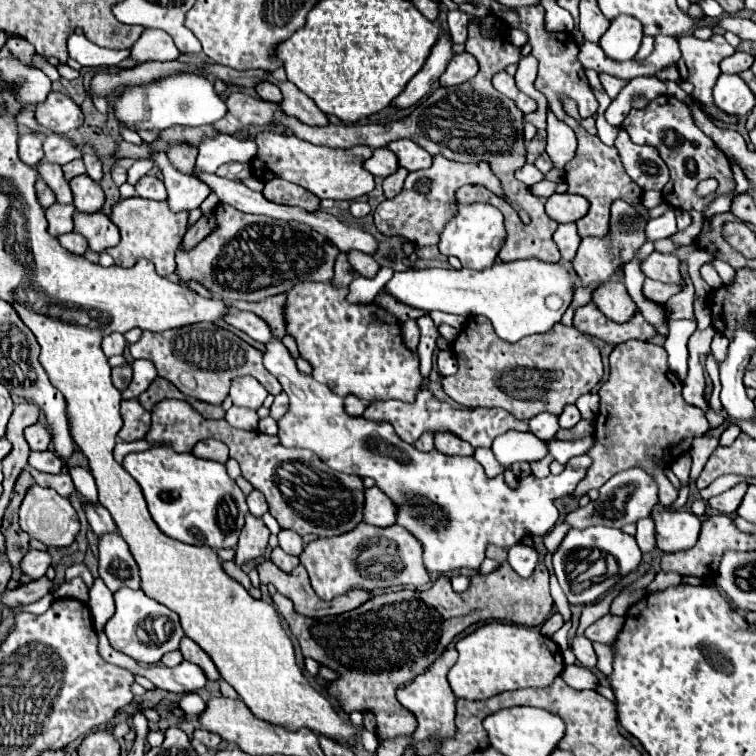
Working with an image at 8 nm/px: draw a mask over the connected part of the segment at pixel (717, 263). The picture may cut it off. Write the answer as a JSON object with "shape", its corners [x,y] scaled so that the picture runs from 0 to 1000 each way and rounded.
{"shape":[[[943,341],[943,344],[940,344],[940,352],[951,360],[951,365],[956,368],[956,373],[959,373],[959,376],[962,376],[962,373],[967,373],[967,368],[970,368],[972,357],[970,357],[964,349],[959,349],[959,347],[954,347],[954,344]]]}

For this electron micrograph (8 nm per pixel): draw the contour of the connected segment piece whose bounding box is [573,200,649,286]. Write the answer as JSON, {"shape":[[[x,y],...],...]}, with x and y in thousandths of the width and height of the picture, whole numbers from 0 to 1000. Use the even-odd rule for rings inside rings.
{"shape":[[[813,265],[808,272],[808,307],[800,315],[790,315],[790,312],[779,312],[769,317],[769,325],[758,341],[758,349],[763,349],[763,362],[766,362],[766,373],[771,378],[784,376],[784,373],[800,373],[806,370],[819,349],[832,347],[840,333],[845,331],[845,325],[853,320],[853,296],[856,296],[856,286],[848,288],[837,272],[832,272],[824,265]]]}

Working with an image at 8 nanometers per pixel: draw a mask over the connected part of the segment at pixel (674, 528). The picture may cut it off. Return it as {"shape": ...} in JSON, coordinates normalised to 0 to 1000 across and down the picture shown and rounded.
{"shape":[[[888,675],[872,677],[866,683],[869,722],[877,730],[901,730],[911,728],[927,704],[927,688],[911,675]]]}

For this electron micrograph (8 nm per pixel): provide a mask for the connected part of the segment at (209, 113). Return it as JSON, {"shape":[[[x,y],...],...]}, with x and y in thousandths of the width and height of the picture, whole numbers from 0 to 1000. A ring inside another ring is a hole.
{"shape":[[[234,98],[202,111],[173,114],[152,132],[152,153],[173,172],[218,172],[224,167],[271,167],[292,159],[298,135],[282,119],[282,108],[258,98]]]}

